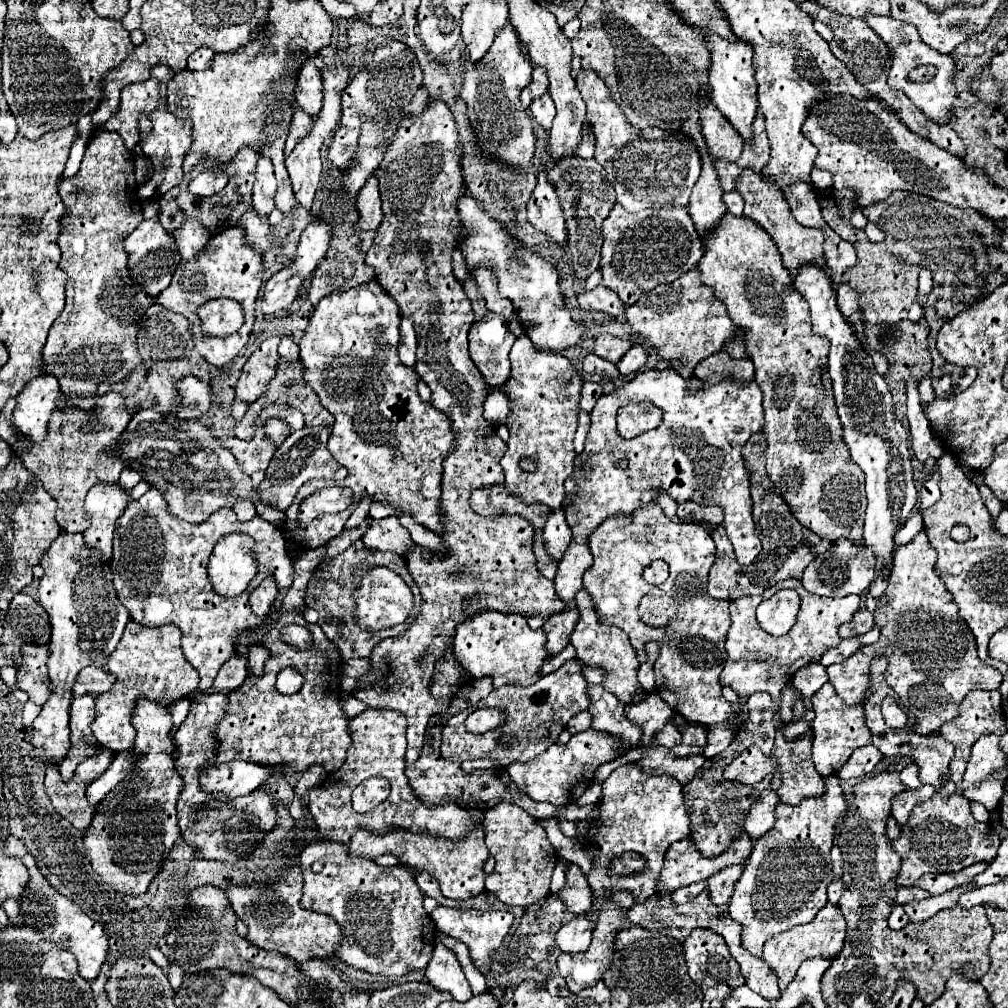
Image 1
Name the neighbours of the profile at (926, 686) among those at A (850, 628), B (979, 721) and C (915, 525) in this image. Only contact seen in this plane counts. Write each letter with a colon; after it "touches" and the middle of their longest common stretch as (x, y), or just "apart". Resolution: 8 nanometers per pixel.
A: touches (873, 618)
B: touches (961, 701)
C: touches (910, 540)

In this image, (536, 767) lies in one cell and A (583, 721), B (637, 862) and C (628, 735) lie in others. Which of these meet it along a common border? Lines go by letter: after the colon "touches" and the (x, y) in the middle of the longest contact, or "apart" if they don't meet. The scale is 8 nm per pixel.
A: touches (581, 731)
B: apart
C: touches (612, 735)

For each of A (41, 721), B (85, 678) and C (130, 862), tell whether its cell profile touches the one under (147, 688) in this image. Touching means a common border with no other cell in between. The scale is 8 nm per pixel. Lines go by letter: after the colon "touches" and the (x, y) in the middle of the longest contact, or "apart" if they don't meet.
A: touches (117, 643)
B: touches (113, 683)
C: touches (134, 710)

